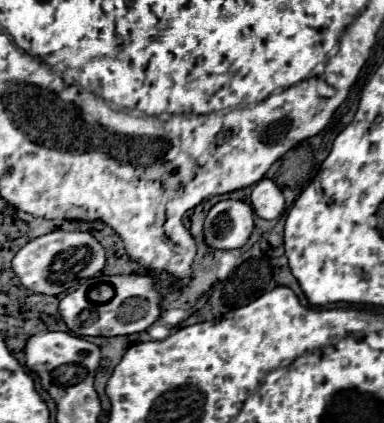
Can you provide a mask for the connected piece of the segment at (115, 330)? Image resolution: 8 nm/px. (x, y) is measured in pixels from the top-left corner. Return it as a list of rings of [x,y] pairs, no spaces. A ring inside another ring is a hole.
[[[116,274],[116,276],[96,276],[86,280],[78,290],[70,292],[60,300],[60,316],[68,328],[78,336],[120,336],[136,334],[152,326],[162,314],[162,294],[156,290],[154,276],[150,274]],[[108,284],[112,288],[110,300],[98,300],[96,288]]]

